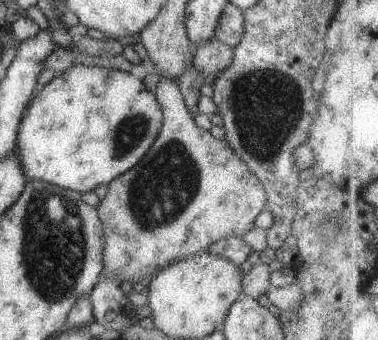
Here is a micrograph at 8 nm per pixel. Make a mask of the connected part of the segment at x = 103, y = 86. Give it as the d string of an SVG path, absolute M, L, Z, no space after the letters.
M75 63L38 88L27 115L21 119L16 141L18 158L27 179L43 180L83 194L135 167L155 141L163 121L156 95L147 91L144 84L129 72Z

